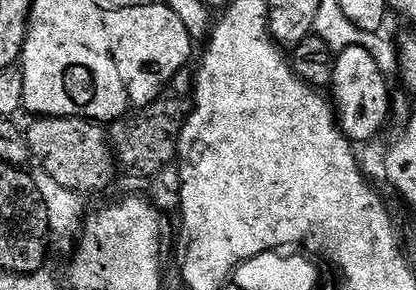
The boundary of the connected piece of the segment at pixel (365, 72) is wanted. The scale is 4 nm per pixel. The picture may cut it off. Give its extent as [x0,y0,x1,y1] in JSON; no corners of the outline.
[332,47,390,144]

